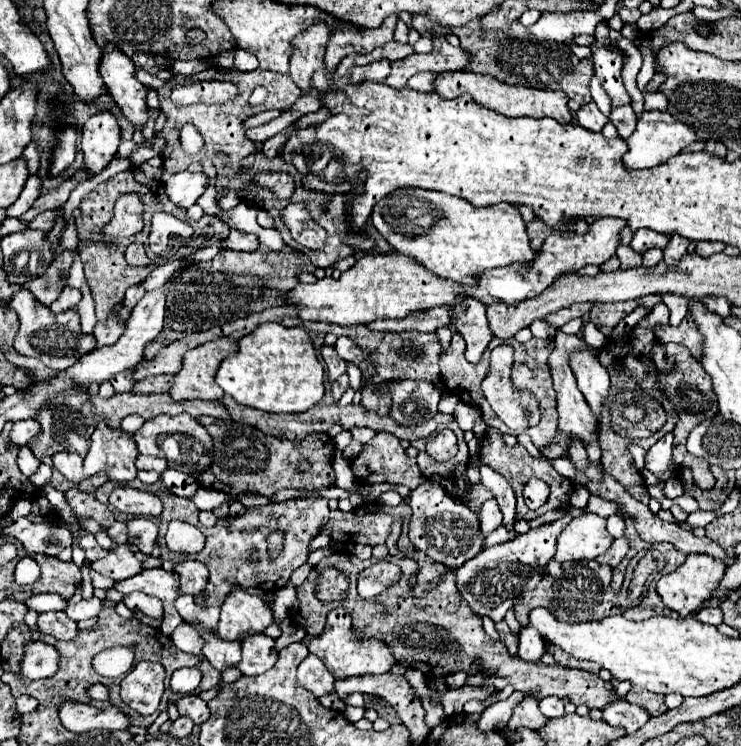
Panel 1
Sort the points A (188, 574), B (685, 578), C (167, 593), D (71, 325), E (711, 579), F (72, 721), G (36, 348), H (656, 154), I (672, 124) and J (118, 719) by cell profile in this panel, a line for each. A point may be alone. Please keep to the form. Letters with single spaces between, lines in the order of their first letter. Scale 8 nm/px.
A
B E
C
D G
F J
H I

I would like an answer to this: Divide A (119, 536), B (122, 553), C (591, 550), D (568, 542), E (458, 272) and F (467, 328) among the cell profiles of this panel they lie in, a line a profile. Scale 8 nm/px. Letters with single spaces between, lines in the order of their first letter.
A
B
C D
E
F

